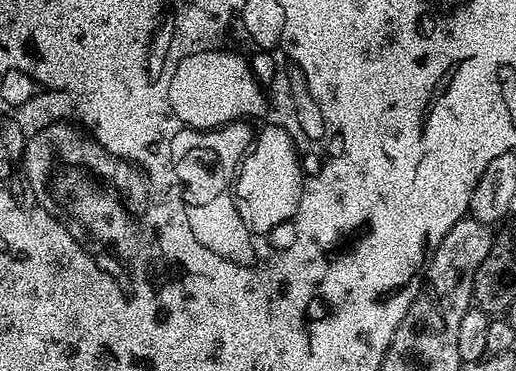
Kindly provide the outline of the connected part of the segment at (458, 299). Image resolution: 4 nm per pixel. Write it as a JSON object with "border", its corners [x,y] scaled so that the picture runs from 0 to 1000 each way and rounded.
{"border":[[[903,580],[886,593],[880,612],[866,623],[847,663],[841,663],[833,685],[824,752],[835,790],[828,790],[824,806],[839,814],[859,849],[859,879],[870,908],[888,914],[890,871],[897,865],[903,838],[917,822],[919,747],[934,714],[936,698],[955,663],[957,625],[942,598]]]}

